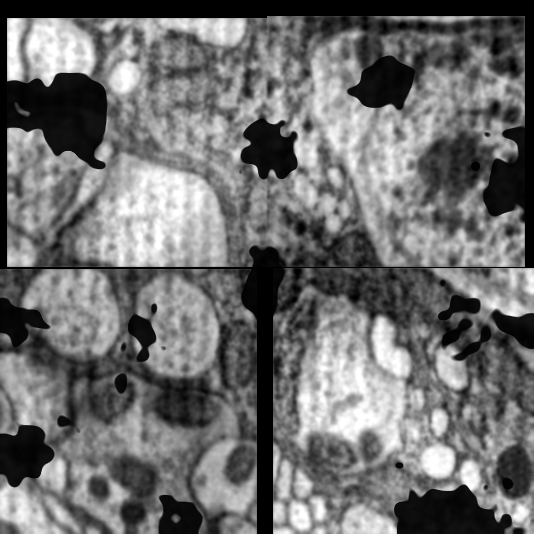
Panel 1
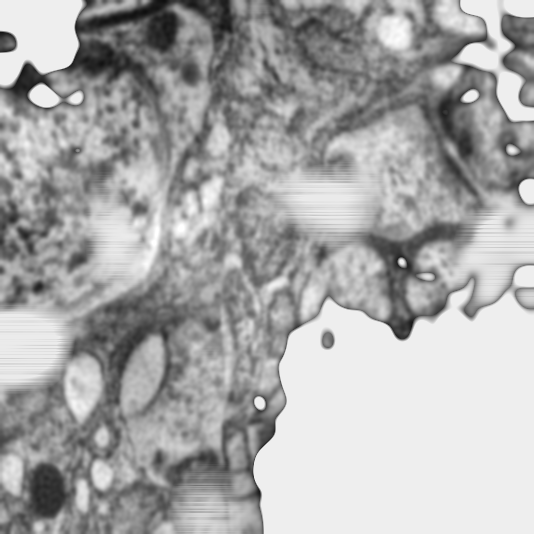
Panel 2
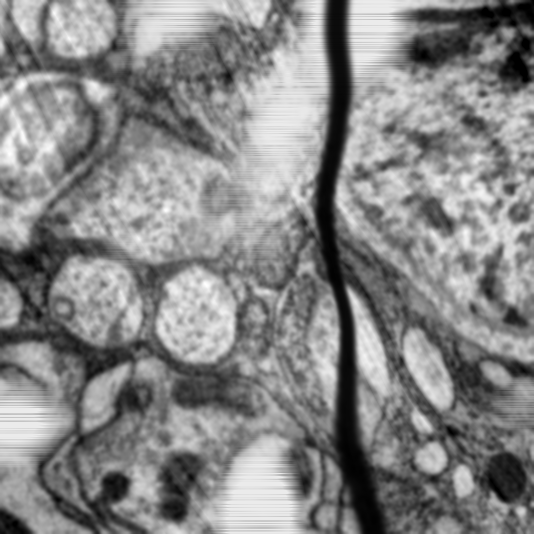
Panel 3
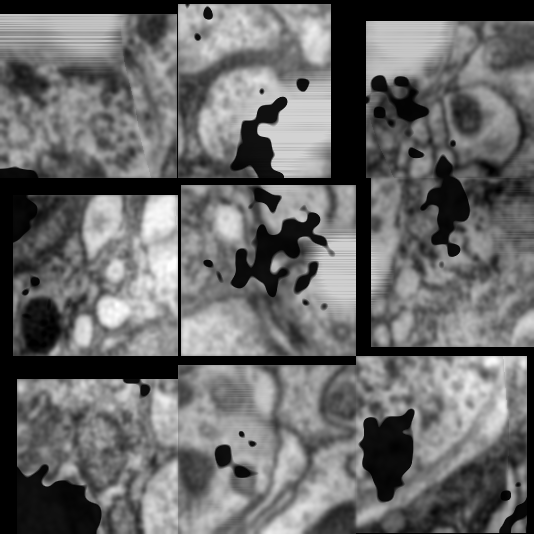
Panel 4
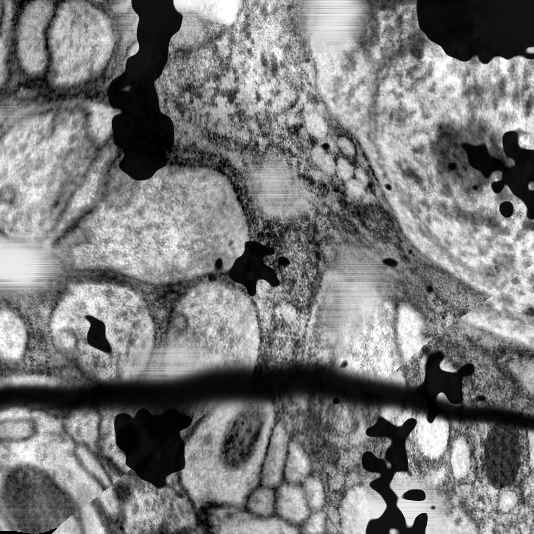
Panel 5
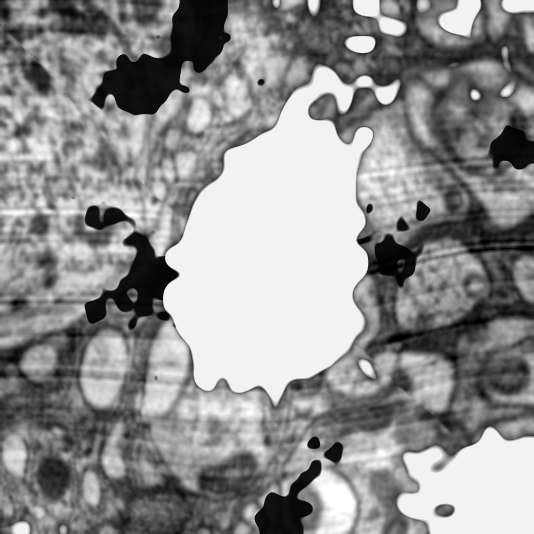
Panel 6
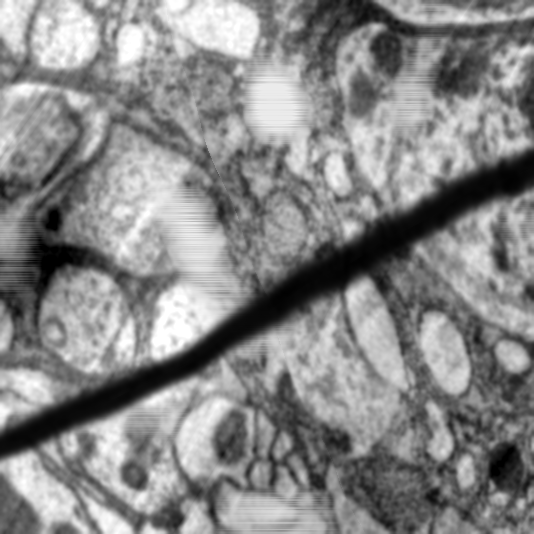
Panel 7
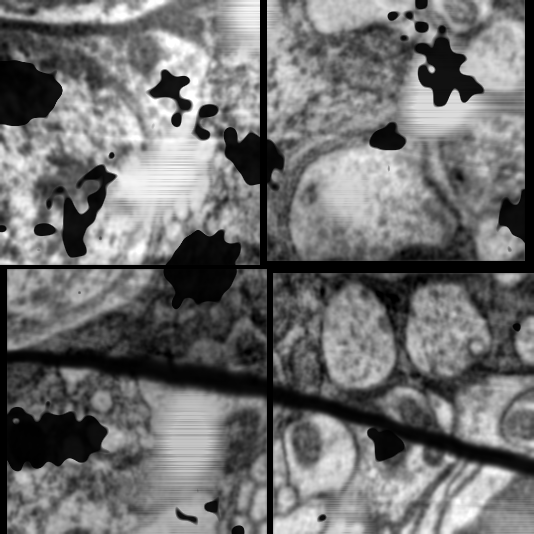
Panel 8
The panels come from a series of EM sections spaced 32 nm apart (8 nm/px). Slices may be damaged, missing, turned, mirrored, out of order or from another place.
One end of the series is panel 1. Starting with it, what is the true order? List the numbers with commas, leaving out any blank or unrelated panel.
1, 5, 8, 4, 2, 3, 7, 6

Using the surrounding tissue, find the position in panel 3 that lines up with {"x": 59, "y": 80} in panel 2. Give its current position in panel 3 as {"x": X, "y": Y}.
{"x": 476, "y": 64}

